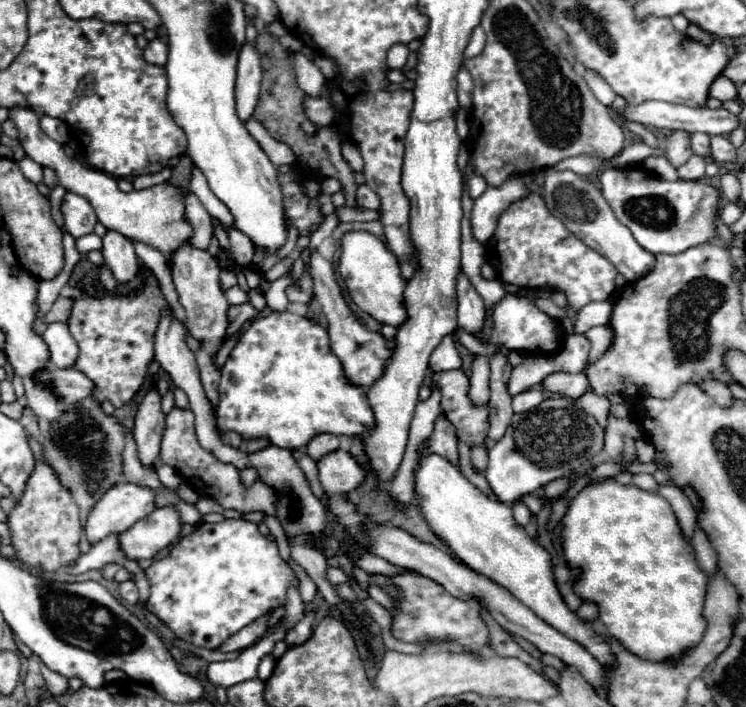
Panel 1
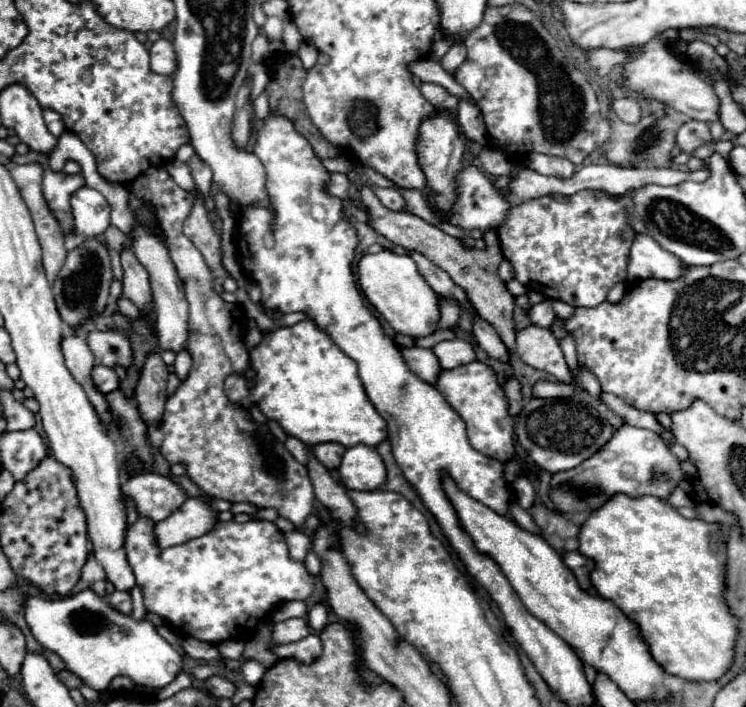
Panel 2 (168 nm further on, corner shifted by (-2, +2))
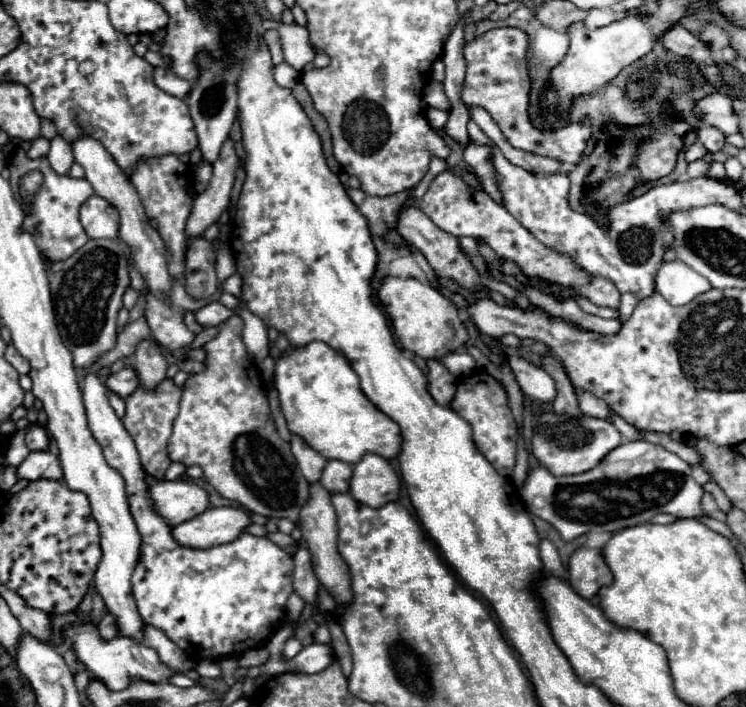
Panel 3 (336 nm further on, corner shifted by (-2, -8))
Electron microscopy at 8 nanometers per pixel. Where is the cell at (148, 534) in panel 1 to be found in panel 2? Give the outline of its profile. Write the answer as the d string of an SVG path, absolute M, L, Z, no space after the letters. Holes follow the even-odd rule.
M189 497L173 515L155 525L159 547L179 545L209 533L209 529L219 521L217 515L219 511L207 505L207 501Z

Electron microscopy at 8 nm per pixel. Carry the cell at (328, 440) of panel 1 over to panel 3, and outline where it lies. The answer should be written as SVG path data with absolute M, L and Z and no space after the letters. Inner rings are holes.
M331 459L327 461L323 475L321 475L321 485L329 491L329 493L345 493L349 489L349 479L353 473L353 465L345 463L345 461L337 461Z

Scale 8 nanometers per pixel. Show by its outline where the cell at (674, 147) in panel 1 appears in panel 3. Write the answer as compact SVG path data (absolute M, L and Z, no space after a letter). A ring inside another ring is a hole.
M703 125L703 127L699 127L699 131L697 131L697 141L699 141L709 153L715 153L715 151L719 151L719 149L725 145L725 135L723 135L721 131L717 131L715 127Z

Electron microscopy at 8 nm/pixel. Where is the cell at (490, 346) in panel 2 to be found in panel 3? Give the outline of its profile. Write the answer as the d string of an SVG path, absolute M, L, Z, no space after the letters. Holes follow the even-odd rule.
M519 355L505 357L505 363L511 367L521 391L527 397L543 401L543 403L555 399L555 381L551 379L551 375L545 369L527 363Z

